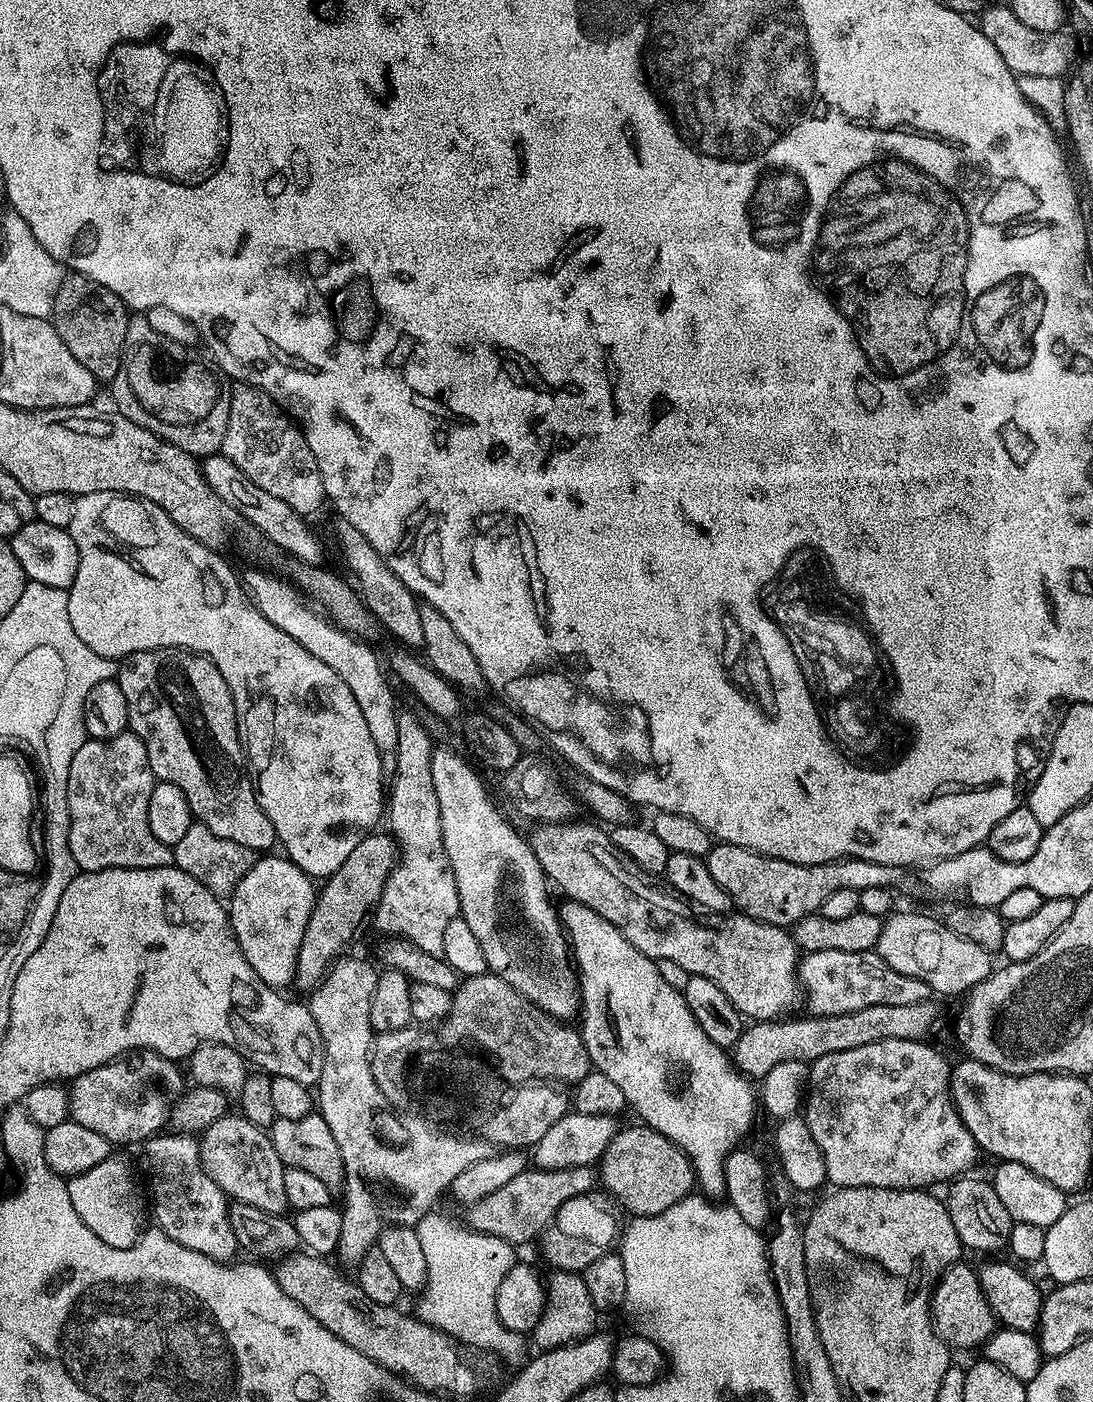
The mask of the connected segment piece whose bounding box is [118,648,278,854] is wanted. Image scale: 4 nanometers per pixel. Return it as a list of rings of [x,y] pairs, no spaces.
[[[160,648],[157,652],[135,652],[133,656],[127,657],[119,665],[118,683],[122,686],[122,694],[126,694],[129,729],[140,739],[142,746],[146,746],[146,758],[150,758],[150,770],[156,775],[157,781],[178,786],[178,790],[182,790],[182,794],[186,794],[186,802],[190,802],[193,817],[199,823],[205,824],[218,838],[226,838],[226,842],[238,842],[238,846],[250,846],[250,850],[254,850],[258,854],[275,849],[278,844],[276,831],[270,818],[266,818],[266,814],[260,808],[260,803],[256,800],[254,780],[246,767],[246,753],[240,739],[240,727],[236,721],[234,698],[230,694],[230,686],[226,686],[226,678],[222,678],[222,674],[218,670],[218,666],[214,666],[214,662],[210,662],[210,658],[187,650]]]

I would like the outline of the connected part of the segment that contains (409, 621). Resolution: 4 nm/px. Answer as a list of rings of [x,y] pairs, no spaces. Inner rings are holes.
[[[347,526],[341,527],[341,529],[340,540],[344,546],[344,558],[360,582],[358,592],[362,597],[364,607],[374,617],[375,623],[377,620],[392,635],[391,639],[395,643],[413,650],[423,649],[421,601],[396,577],[394,570],[390,570],[390,566],[386,566],[386,562],[378,554],[378,550],[374,550],[374,546],[370,546],[370,542],[366,538],[362,538],[362,534],[358,534],[358,530]]]

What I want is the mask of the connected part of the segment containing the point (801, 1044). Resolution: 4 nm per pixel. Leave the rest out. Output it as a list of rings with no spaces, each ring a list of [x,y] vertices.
[[[927,1003],[914,1006],[879,1004],[854,1010],[850,1014],[807,1014],[808,1016],[802,1017],[801,1020],[781,1018],[752,1022],[745,1027],[736,1045],[730,1049],[730,1060],[740,1076],[760,1082],[774,1066],[782,1062],[793,1060],[811,1065],[812,1061],[818,1058],[826,1058],[826,1054],[839,1054],[841,1050],[870,1046],[870,1042],[918,1040],[925,1037],[928,1030],[928,1007]]]

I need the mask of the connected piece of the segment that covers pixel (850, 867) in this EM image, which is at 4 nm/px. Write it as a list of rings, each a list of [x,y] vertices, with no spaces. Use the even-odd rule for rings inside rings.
[[[723,842],[713,843],[707,854],[708,869],[714,876],[714,882],[726,890],[726,894],[732,900],[733,905],[743,915],[752,920],[759,920],[762,924],[773,924],[779,928],[788,928],[797,924],[802,918],[817,915],[826,902],[826,897],[838,890],[867,890],[870,886],[886,886],[897,893],[912,896],[920,888],[920,880],[915,871],[902,866],[882,866],[882,862],[870,862],[869,860],[854,860],[845,858],[843,860],[831,860],[825,864],[795,864],[778,858],[763,856],[761,852],[751,852],[749,848],[725,844]]]

